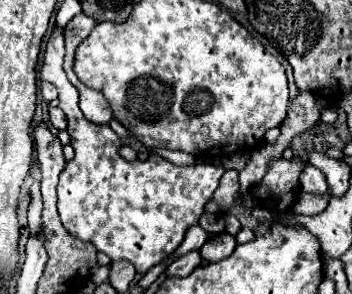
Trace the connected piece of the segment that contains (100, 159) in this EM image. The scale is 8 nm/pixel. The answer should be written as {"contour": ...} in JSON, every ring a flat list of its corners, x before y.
{"contour":[[56,27,46,43,40,79,58,89,60,109,68,117,68,133,76,151,74,159,66,163,58,183,60,219,72,235,94,243,94,247,112,261,130,261,136,271,144,275,170,257,184,241,188,227,198,223,206,201,212,199,218,187,224,167,204,163,174,165,154,153,146,161,122,159,118,155,120,137,108,125,94,125,82,115,78,91,66,79,62,59,64,37,62,29]]}

